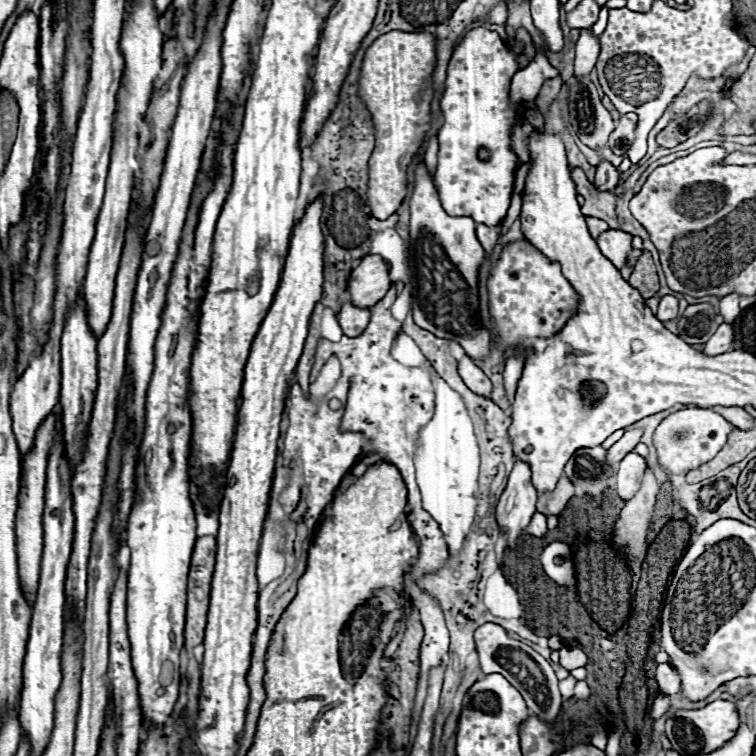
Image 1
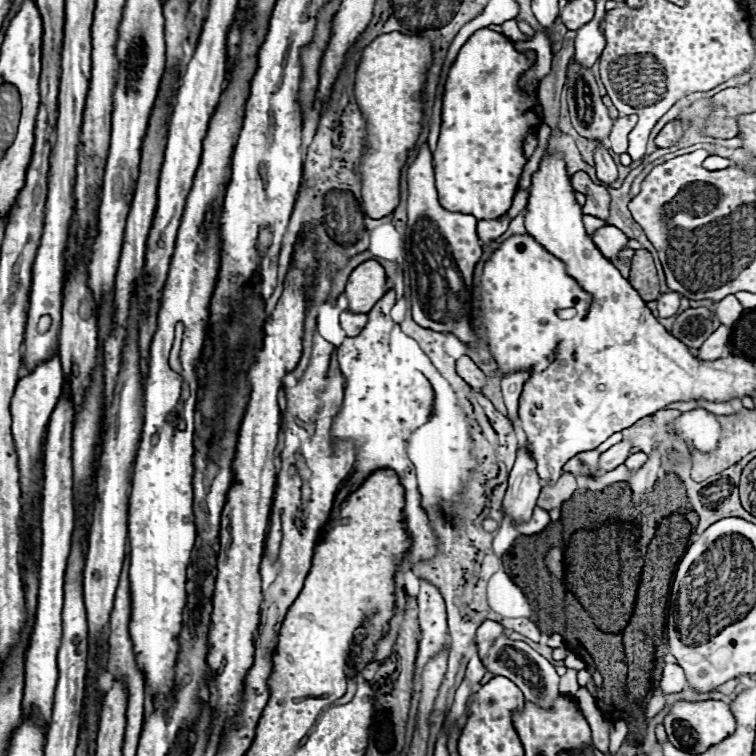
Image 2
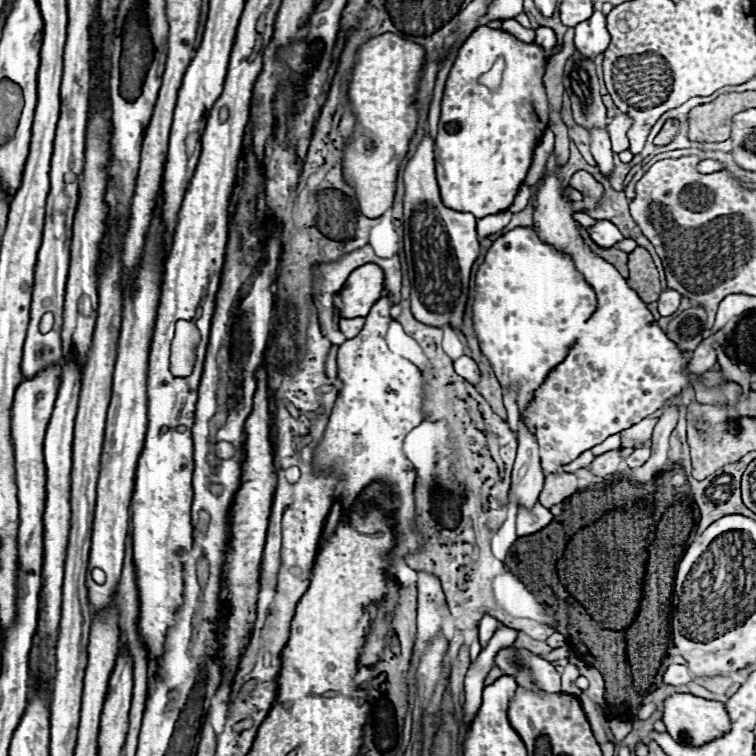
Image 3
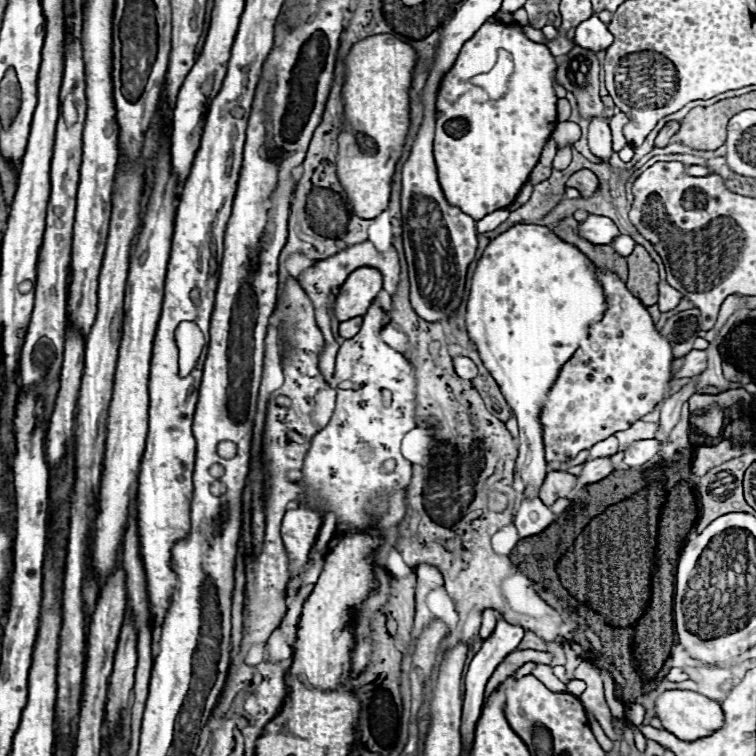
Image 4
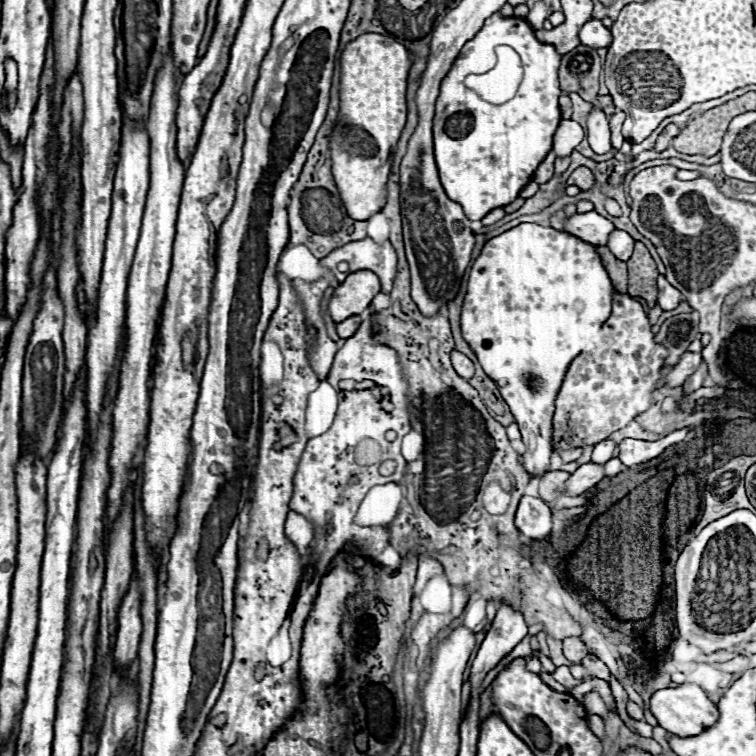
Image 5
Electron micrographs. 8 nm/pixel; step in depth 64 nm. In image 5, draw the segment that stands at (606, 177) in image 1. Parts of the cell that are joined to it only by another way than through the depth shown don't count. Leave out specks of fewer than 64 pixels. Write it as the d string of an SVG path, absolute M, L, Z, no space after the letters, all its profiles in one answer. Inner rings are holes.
M592 108L592 110L590 110L586 134L588 134L590 148L592 148L596 154L606 154L606 152L612 148L612 146L610 146L608 116L606 116L602 110L598 110L598 108Z

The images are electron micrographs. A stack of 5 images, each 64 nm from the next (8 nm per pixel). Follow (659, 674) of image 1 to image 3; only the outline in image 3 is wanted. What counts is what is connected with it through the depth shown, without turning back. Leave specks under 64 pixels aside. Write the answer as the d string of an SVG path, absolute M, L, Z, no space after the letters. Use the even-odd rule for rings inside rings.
M680 664L668 666L668 670L664 674L664 684L672 684L672 686L682 686L682 684L688 684L690 680L692 680L692 676L688 674L688 668L680 666Z

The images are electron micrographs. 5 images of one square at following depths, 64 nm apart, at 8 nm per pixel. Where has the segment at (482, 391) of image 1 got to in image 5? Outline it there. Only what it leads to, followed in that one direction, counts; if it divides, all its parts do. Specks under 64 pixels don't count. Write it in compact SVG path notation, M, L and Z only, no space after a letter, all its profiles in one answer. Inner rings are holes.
M452 350L452 366L454 366L454 370L464 378L464 380L470 380L472 376L474 376L474 364L472 364L472 360L468 358L468 356L464 356L462 352L456 352L456 350Z

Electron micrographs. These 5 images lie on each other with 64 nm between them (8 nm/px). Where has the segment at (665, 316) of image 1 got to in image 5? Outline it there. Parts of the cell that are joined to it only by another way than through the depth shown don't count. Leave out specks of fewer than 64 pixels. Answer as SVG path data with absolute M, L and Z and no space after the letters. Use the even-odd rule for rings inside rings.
M658 276L658 306L668 312L668 310L674 310L682 300L682 294L664 278L664 276Z

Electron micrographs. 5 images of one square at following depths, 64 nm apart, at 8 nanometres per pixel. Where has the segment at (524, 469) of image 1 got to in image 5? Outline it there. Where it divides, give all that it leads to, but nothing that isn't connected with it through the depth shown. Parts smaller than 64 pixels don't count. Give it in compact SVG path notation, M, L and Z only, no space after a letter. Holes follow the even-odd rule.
M514 226L500 236L490 238L472 264L460 318L462 336L478 356L484 372L498 384L502 398L508 402L516 424L520 426L522 442L526 444L522 464L536 478L540 478L550 464L554 402L568 366L610 318L612 298L614 284L596 252L596 246L550 226Z

